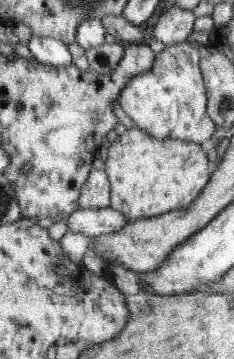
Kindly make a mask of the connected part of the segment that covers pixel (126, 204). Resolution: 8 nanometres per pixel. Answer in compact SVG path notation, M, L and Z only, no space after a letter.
M132 126L111 142L105 155L105 171L111 192L109 208L129 219L158 217L190 205L211 175L208 158L195 142L157 139Z

